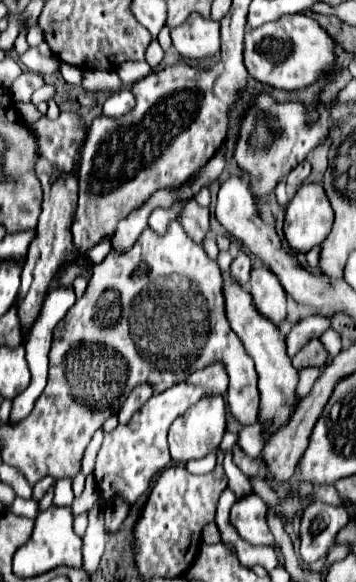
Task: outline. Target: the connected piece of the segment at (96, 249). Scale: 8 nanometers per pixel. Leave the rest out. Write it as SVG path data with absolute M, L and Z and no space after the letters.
M42 158L34 164L34 170L36 170L38 180L42 182L44 204L42 204L40 222L38 222L38 228L36 228L38 230L36 238L32 240L32 244L28 248L28 256L26 256L26 262L24 262L24 268L22 268L22 284L20 284L18 298L16 298L18 300L16 308L18 308L18 318L20 318L20 328L22 328L22 336L24 338L30 332L34 320L38 320L38 316L40 316L42 304L44 304L48 288L50 288L48 284L56 276L58 268L64 262L76 262L78 258L87 258L90 263L89 268L93 267L101 262L110 252L112 238L111 236L104 238L100 244L94 246L86 254L80 254L74 248L74 242L72 242L72 236L70 236L70 227L77 209L78 200L78 180L76 180L76 174L62 174L58 178L58 182L50 182L50 176L52 176L54 168L52 168L52 164L42 162Z

